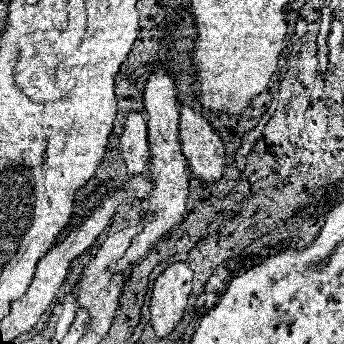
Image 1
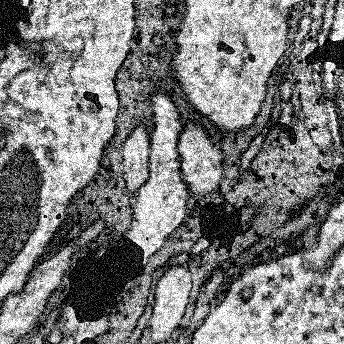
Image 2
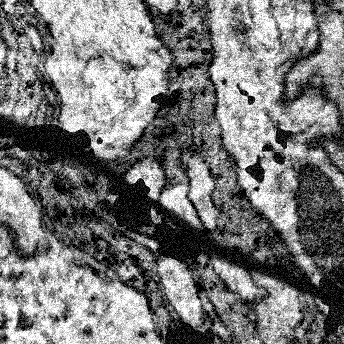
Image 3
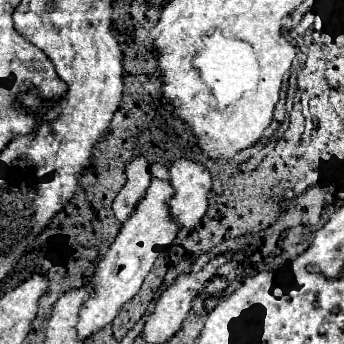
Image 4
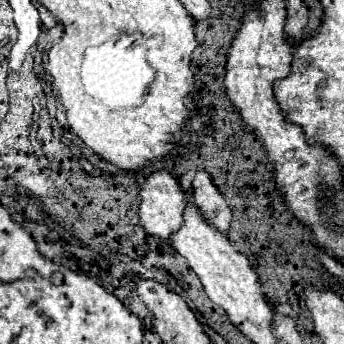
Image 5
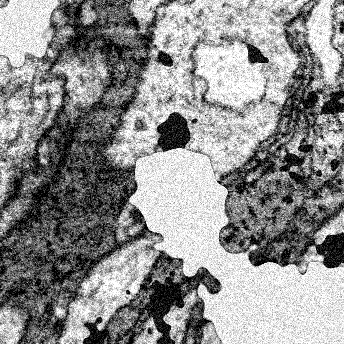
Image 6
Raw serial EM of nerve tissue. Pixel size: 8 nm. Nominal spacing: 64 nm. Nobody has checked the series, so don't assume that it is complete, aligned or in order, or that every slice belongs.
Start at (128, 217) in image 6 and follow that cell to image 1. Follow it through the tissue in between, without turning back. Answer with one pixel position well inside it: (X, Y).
(133, 150)

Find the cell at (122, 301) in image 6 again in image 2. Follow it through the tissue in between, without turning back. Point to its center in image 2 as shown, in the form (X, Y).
(160, 204)

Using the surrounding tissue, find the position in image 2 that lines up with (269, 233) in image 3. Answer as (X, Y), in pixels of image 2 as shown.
(66, 216)

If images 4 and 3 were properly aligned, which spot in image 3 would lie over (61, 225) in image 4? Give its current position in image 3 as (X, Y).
(274, 241)

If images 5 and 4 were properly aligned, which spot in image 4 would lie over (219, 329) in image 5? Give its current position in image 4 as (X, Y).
(124, 329)

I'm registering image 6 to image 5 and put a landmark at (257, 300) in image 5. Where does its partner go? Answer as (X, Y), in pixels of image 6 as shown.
(86, 300)

